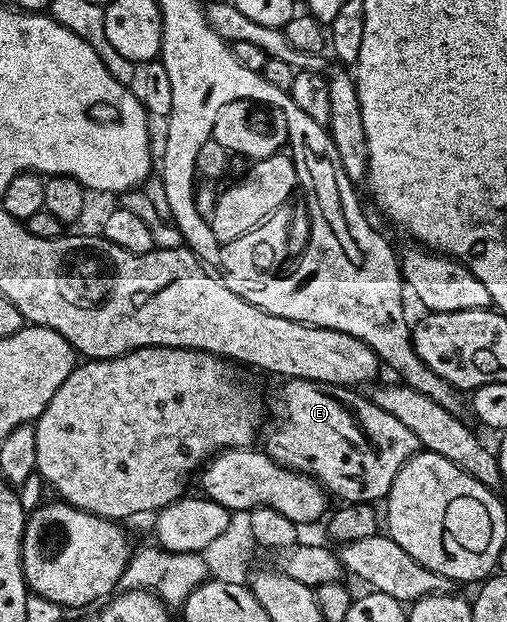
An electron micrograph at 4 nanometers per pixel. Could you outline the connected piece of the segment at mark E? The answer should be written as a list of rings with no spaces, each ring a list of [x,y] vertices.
[[[289,379],[282,385],[284,387],[275,399],[279,407],[279,419],[267,431],[267,454],[282,467],[294,467],[305,475],[313,476],[344,504],[374,504],[375,499],[386,500],[399,470],[420,450],[417,437],[413,437],[411,430],[401,425],[393,413],[377,409],[377,405],[373,405],[366,394],[358,395],[358,390],[332,383],[314,383],[308,379]]]

